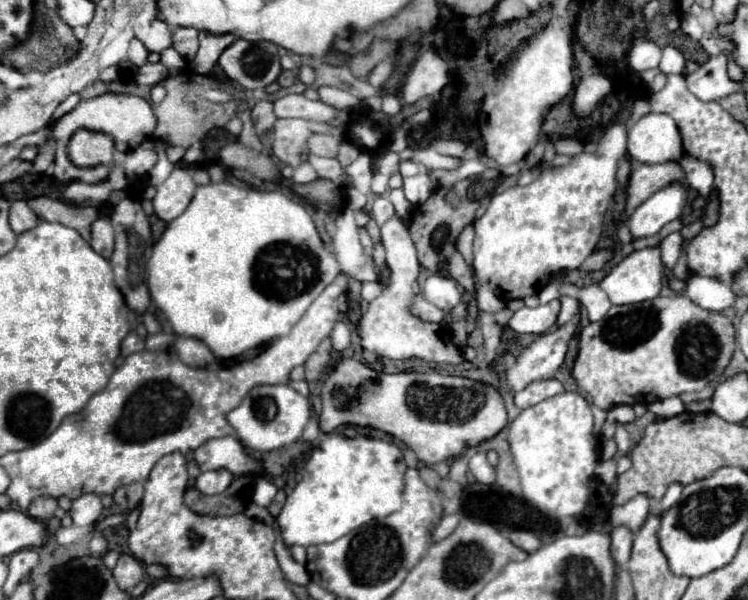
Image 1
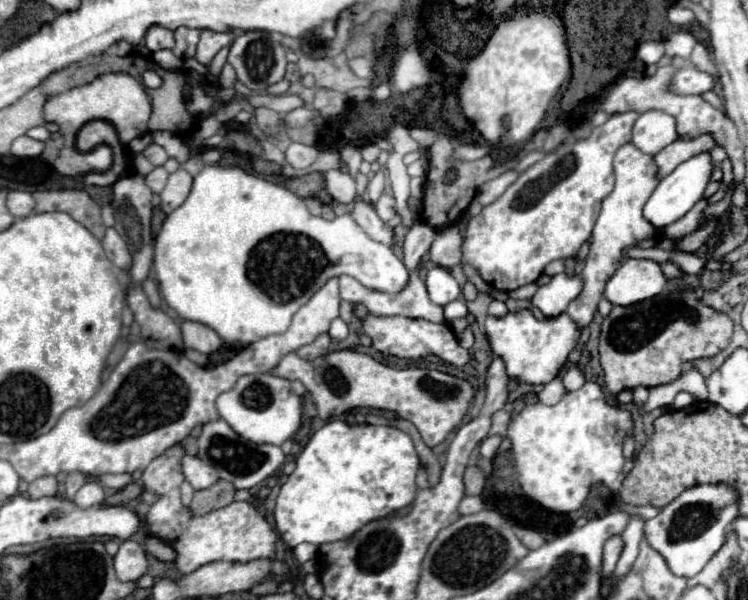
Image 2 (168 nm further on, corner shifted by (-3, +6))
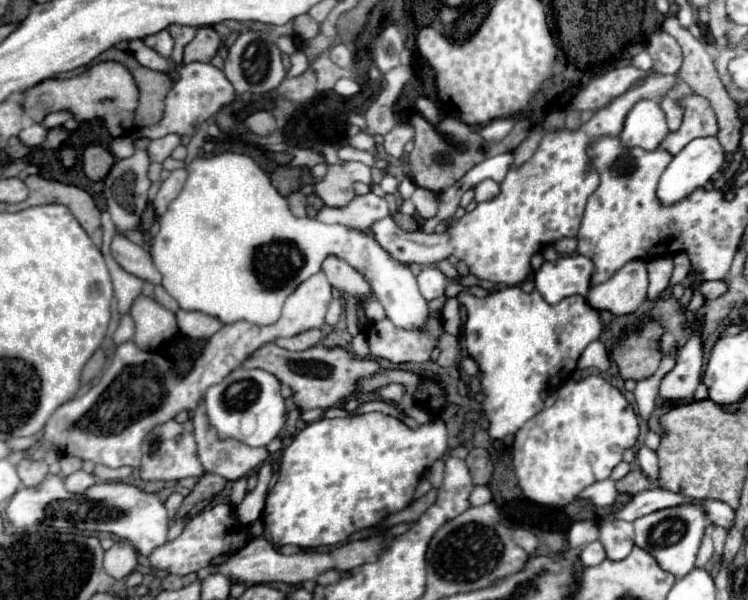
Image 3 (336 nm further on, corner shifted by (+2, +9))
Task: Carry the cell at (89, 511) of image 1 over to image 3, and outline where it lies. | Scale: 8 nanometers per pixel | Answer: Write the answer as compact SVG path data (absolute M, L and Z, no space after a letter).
M77 470L77 472L73 472L73 474L69 474L65 478L65 488L69 492L73 492L73 494L81 494L81 490L87 490L89 486L93 486L93 482L95 482L93 474Z

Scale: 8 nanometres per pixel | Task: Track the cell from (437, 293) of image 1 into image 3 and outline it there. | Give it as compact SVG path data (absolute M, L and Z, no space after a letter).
M427 266L427 268L423 268L419 272L417 284L419 284L419 292L423 294L423 298L433 300L433 298L437 298L437 296L441 296L445 292L447 278L437 266Z

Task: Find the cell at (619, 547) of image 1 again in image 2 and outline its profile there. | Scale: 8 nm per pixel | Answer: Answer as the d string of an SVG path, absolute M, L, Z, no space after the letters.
M614 535L606 541L606 545L604 545L604 563L602 563L602 569L604 569L606 577L610 577L614 573L614 567L620 559L620 553L622 553L622 545L624 545L624 541L622 541L620 535Z

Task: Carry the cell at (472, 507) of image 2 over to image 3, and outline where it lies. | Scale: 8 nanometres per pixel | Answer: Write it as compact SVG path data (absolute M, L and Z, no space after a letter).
M475 486L475 490L471 492L471 506L481 506L491 502L491 490L489 486Z

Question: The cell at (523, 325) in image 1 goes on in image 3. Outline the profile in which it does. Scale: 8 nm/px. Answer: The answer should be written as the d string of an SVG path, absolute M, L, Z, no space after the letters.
M583 254L561 256L555 262L543 262L535 272L535 288L549 304L557 304L573 294L587 296L593 270L593 260Z

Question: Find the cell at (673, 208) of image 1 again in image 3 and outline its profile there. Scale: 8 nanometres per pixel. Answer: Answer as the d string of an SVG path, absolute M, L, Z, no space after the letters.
M707 136L707 138L695 138L691 140L677 156L673 156L671 164L665 168L661 180L659 180L659 188L657 188L657 196L663 204L675 204L681 198L689 196L695 188L705 186L705 182L717 172L721 170L725 164L725 152L719 144L719 140L715 136Z

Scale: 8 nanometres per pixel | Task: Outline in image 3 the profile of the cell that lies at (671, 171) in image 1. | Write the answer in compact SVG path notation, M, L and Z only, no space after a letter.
M691 94L691 96L679 98L677 104L683 108L683 122L679 130L669 132L667 138L661 142L661 148L665 148L673 156L679 154L691 140L699 136L717 134L717 118L707 98Z

